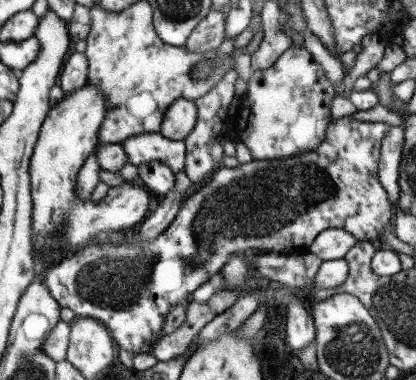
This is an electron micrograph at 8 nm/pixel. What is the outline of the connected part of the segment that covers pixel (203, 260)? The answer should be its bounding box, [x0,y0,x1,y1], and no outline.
[39,116,393,355]

